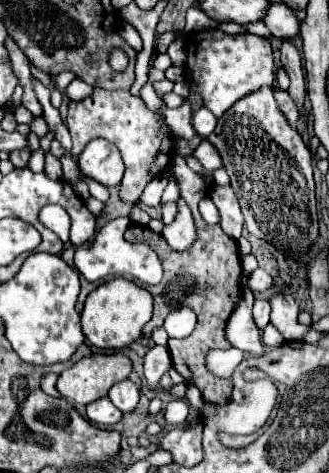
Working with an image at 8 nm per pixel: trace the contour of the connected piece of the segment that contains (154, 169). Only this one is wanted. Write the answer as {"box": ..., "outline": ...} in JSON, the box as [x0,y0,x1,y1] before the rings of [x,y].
{"box":[65,87,173,225],"outline":[[[95,87],[93,95],[79,101],[79,103],[69,103],[69,111],[67,111],[67,119],[65,119],[69,133],[71,133],[71,141],[73,141],[73,157],[77,157],[85,145],[95,139],[95,137],[103,137],[111,143],[117,145],[117,149],[121,151],[121,157],[125,161],[125,175],[123,181],[119,183],[119,197],[121,201],[133,205],[131,209],[131,221],[139,223],[139,225],[147,225],[151,221],[151,217],[137,207],[139,197],[143,193],[143,189],[147,187],[149,181],[153,181],[163,169],[169,167],[171,161],[171,153],[173,153],[173,135],[171,133],[163,133],[163,119],[149,111],[143,103],[141,97],[133,97],[127,89],[123,91],[105,91],[101,87]]]}

